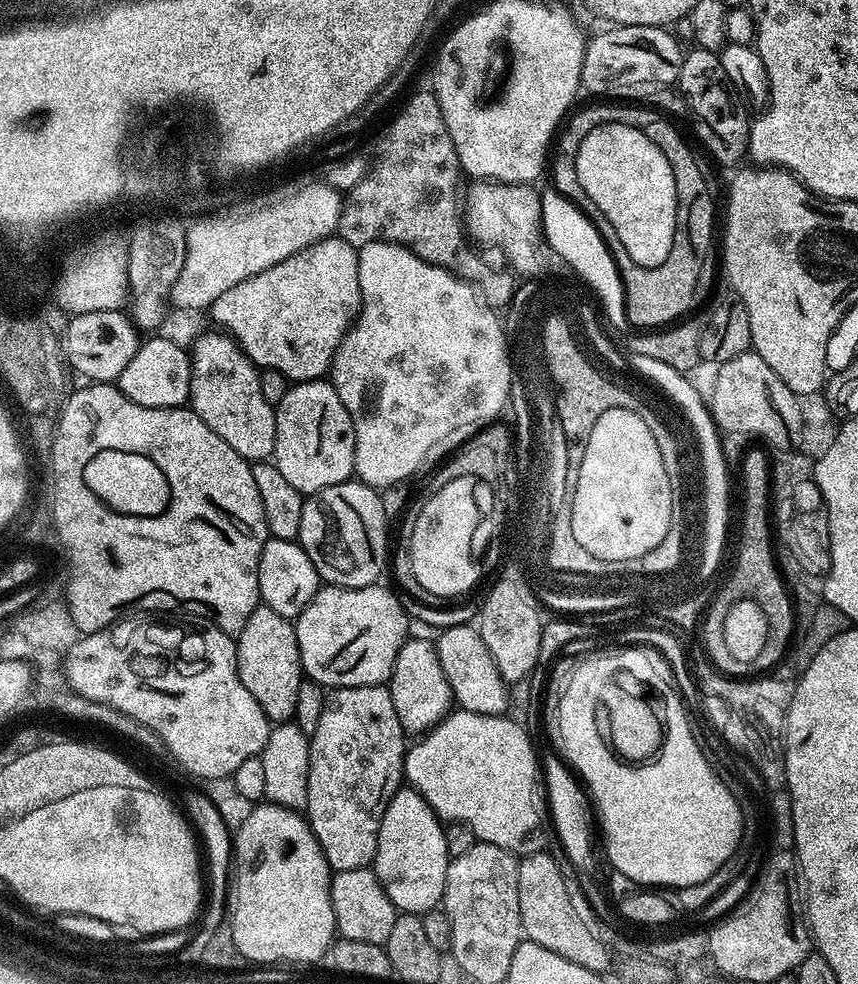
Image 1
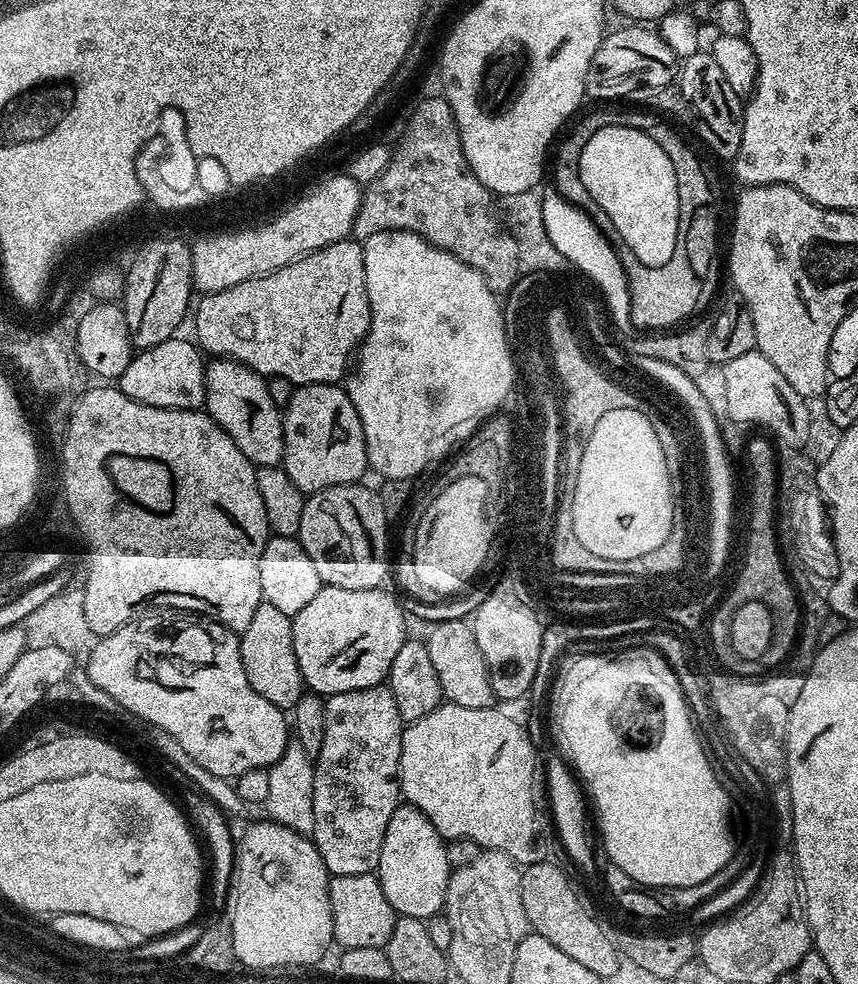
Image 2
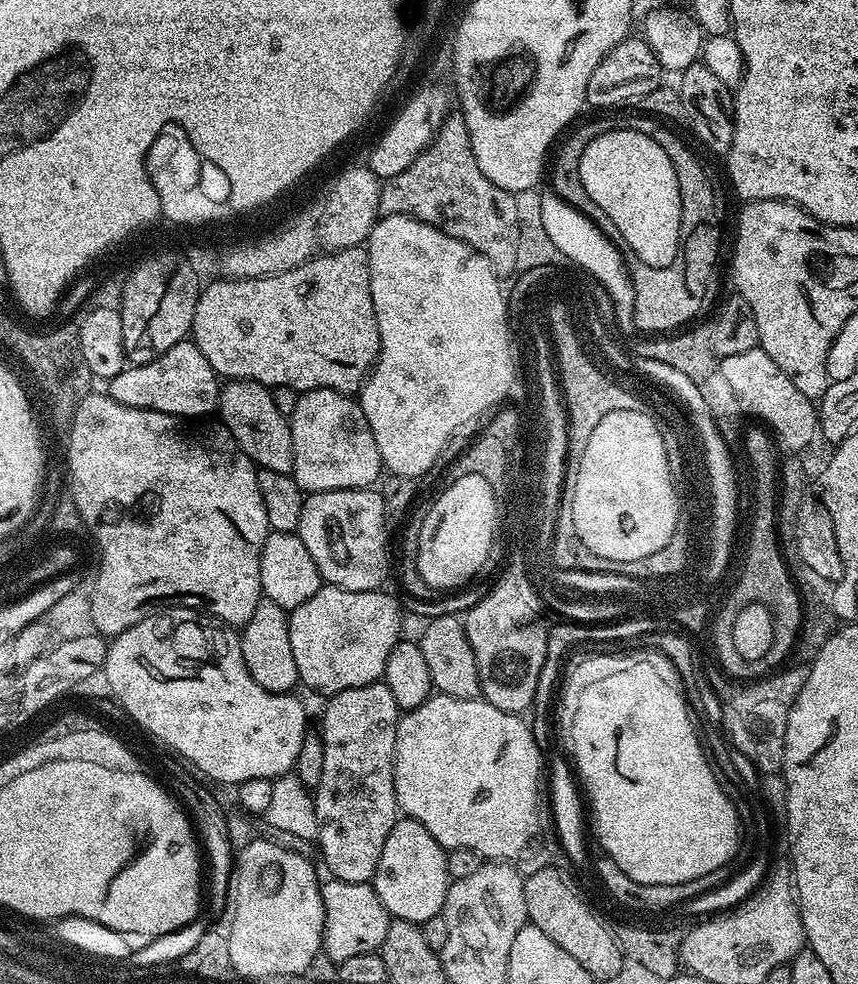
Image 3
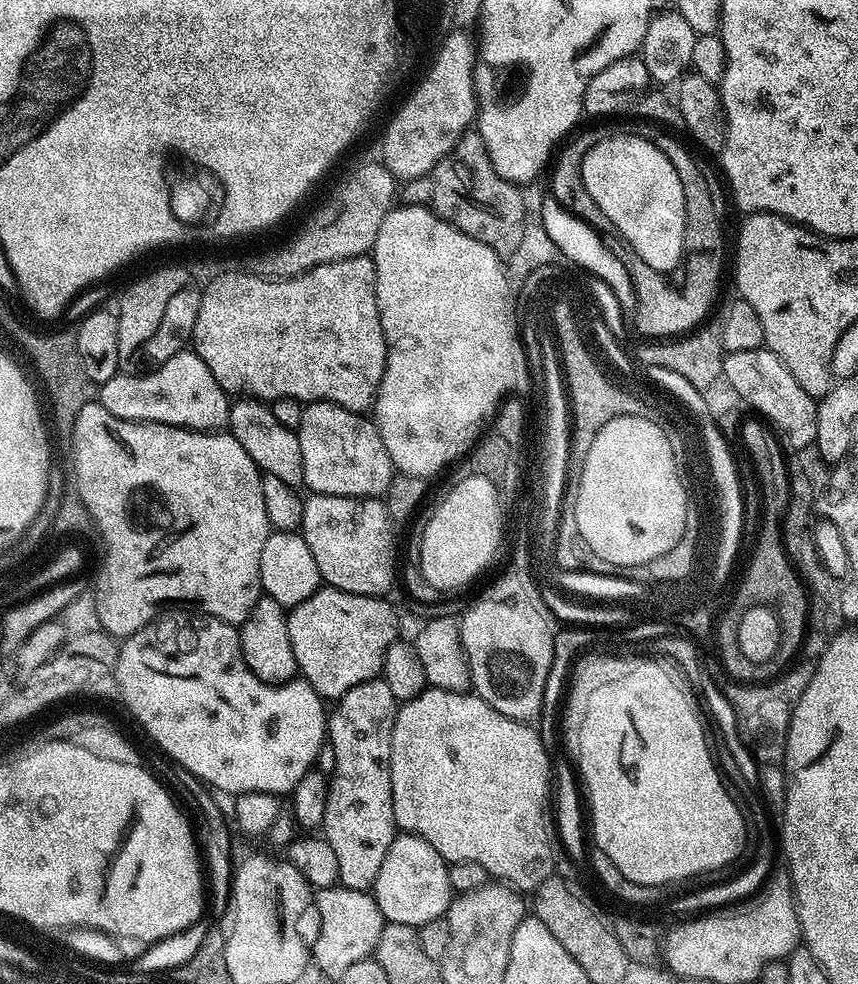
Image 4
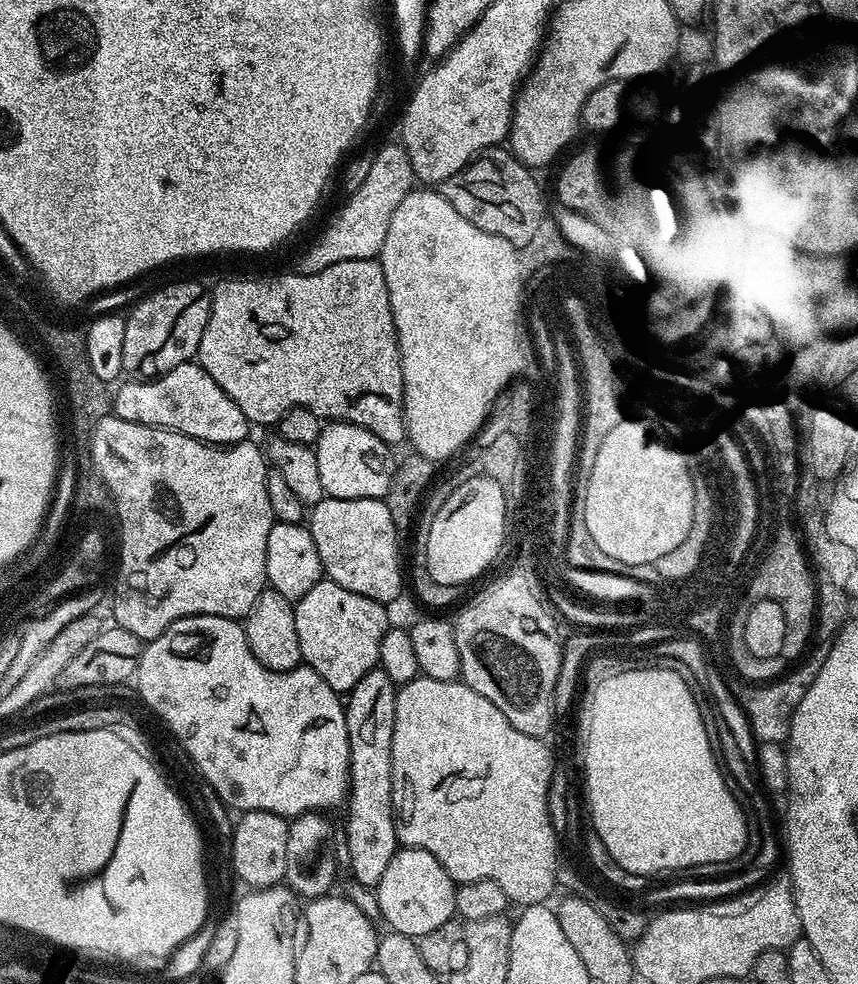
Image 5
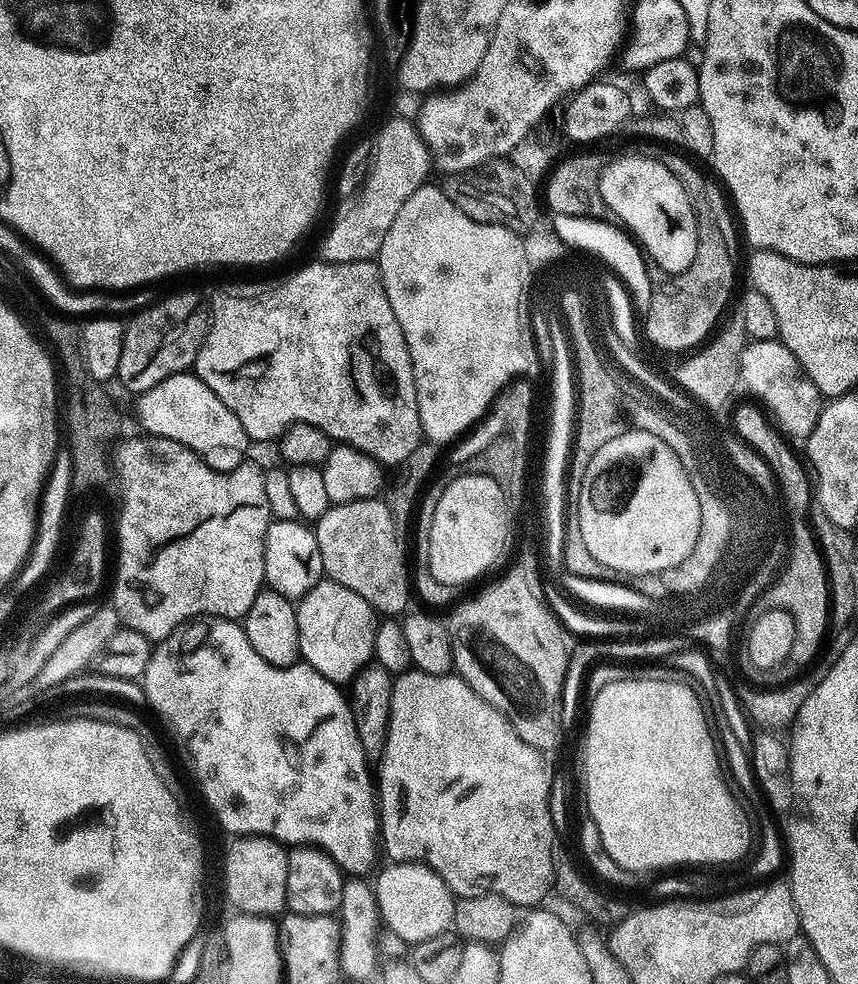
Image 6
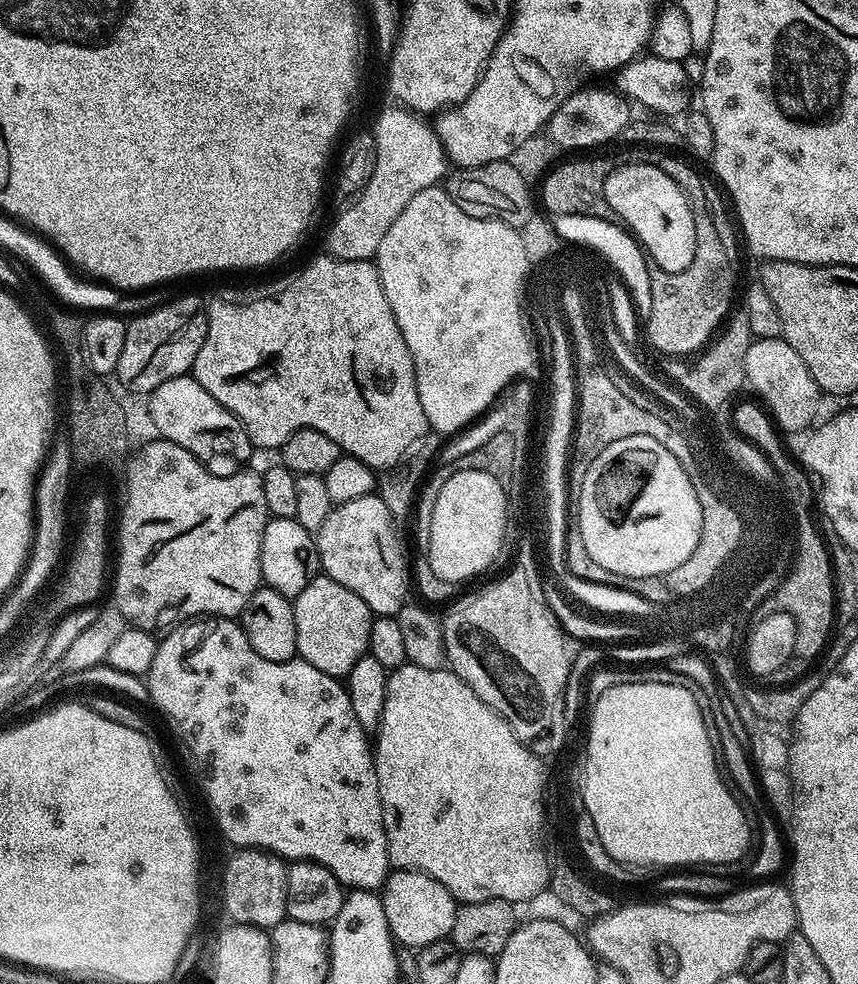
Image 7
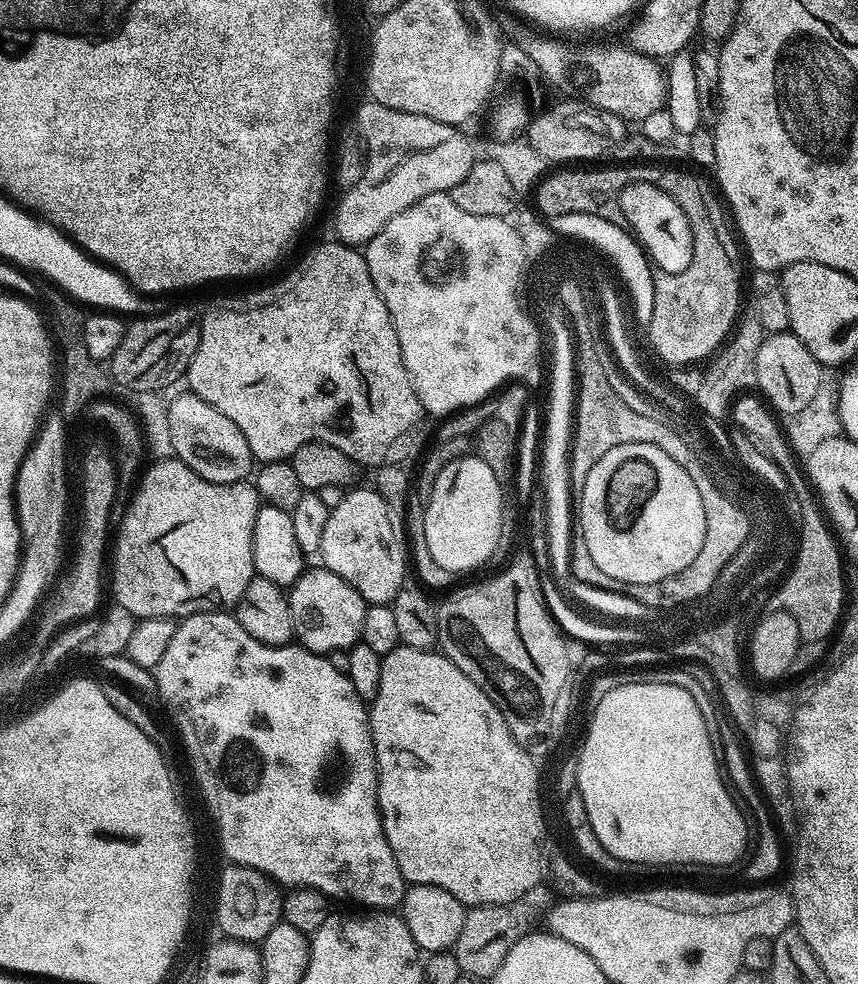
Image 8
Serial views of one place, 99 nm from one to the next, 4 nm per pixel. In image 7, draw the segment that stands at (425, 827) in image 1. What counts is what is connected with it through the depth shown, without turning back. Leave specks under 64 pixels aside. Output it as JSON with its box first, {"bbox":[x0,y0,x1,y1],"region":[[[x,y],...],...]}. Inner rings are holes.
{"bbox":[382,870,457,950],"region":[[[396,870],[384,881],[382,899],[388,925],[397,945],[409,944],[412,950],[424,948],[430,942],[447,940],[451,937],[457,900],[434,878],[424,872]]]}

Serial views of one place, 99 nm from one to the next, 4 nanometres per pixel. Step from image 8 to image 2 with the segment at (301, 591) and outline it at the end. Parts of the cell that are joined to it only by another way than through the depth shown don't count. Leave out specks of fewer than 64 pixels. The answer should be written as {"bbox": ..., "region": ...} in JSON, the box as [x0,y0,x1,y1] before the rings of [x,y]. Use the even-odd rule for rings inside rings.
{"bbox":[292,586,406,698],"region":[[[322,586],[318,594],[292,617],[298,670],[311,691],[327,698],[339,692],[378,688],[387,681],[406,633],[399,602],[384,591],[383,587],[346,590]]]}

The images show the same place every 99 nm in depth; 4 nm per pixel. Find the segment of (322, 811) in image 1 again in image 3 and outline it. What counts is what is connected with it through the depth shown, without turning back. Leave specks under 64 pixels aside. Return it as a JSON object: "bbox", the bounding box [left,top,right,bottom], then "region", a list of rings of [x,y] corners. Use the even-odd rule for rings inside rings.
{"bbox":[314,682,402,883],"region":[[[383,682],[354,686],[350,690],[333,692],[327,697],[328,705],[324,708],[324,757],[322,758],[322,778],[318,778],[318,786],[314,789],[315,810],[317,814],[316,840],[320,844],[320,852],[324,855],[324,864],[329,868],[331,875],[342,882],[369,883],[378,870],[378,858],[382,858],[382,846],[386,846],[386,837],[396,825],[398,809],[396,807],[396,791],[394,790],[394,762],[396,761],[396,731],[400,725],[402,709],[398,702],[394,702],[394,694],[390,694],[388,685]]]}

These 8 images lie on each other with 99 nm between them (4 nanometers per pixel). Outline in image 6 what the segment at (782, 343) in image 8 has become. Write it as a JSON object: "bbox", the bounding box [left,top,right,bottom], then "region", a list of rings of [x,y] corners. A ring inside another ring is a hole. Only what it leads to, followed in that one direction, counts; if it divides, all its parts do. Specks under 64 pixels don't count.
{"bbox":[740,339,822,438],"region":[[[779,339],[752,340],[745,343],[740,359],[740,380],[745,389],[748,387],[757,396],[755,399],[771,413],[775,423],[789,437],[792,435],[807,438],[816,429],[822,407],[820,392],[800,369],[794,354],[790,354],[788,347],[781,344]]]}

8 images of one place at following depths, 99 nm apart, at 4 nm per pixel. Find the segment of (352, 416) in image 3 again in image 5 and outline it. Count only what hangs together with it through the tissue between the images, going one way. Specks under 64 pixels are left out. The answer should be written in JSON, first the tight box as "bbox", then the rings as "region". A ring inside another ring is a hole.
{"bbox":[314,420,394,500],"region":[[[345,420],[325,423],[316,439],[314,451],[325,497],[343,500],[379,500],[387,497],[394,459],[388,453],[391,452],[389,445],[383,444],[370,430],[348,424]]]}

